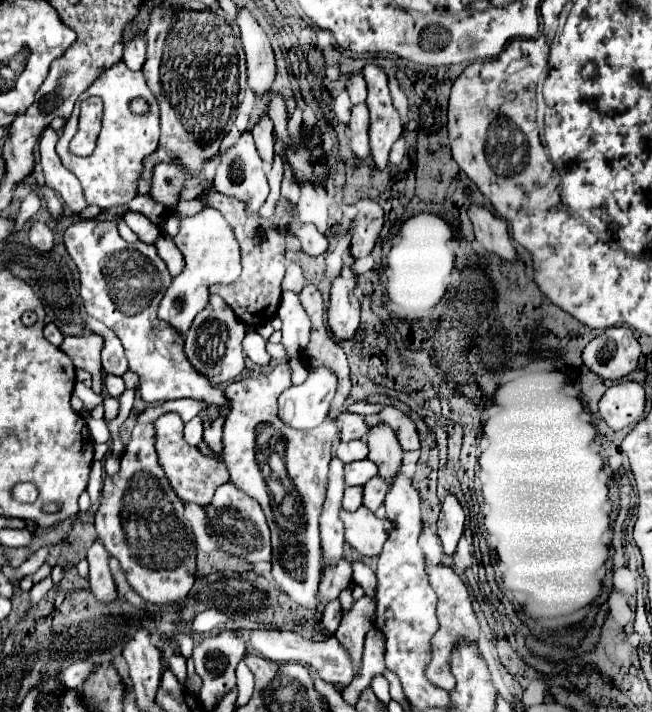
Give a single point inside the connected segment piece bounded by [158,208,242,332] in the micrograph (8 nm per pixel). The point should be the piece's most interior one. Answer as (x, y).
(206, 241)

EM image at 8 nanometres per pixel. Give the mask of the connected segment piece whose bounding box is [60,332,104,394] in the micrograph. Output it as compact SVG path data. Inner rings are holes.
M96 332L83 333L81 336L67 336L60 348L70 356L76 368L84 368L92 374L92 389L94 392L103 390L102 360L100 352L104 348L104 338Z

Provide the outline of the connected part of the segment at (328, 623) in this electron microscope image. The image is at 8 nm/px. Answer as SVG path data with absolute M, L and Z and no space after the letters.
M330 602L322 612L322 624L330 634L336 632L338 622L340 622L338 618L340 618L340 602Z

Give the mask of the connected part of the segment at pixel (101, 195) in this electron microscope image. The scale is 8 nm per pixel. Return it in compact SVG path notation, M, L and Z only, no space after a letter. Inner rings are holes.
M124 62L114 64L110 70L102 72L94 84L79 96L72 111L72 116L68 118L64 132L59 137L56 144L56 152L62 158L62 164L76 174L76 178L82 182L84 188L84 198L88 204L96 204L102 210L114 208L114 206L124 206L136 196L138 188L138 174L142 172L142 158L152 154L158 146L158 136L160 136L160 110L158 110L158 100L150 92L146 78L142 72L132 72L126 68ZM90 96L100 96L104 102L104 118L102 118L102 130L96 142L96 150L92 156L86 160L72 160L69 151L69 143L78 130L78 120L80 115L80 102L90 98ZM142 96L150 102L150 114L138 116L132 114L128 104L132 98Z

